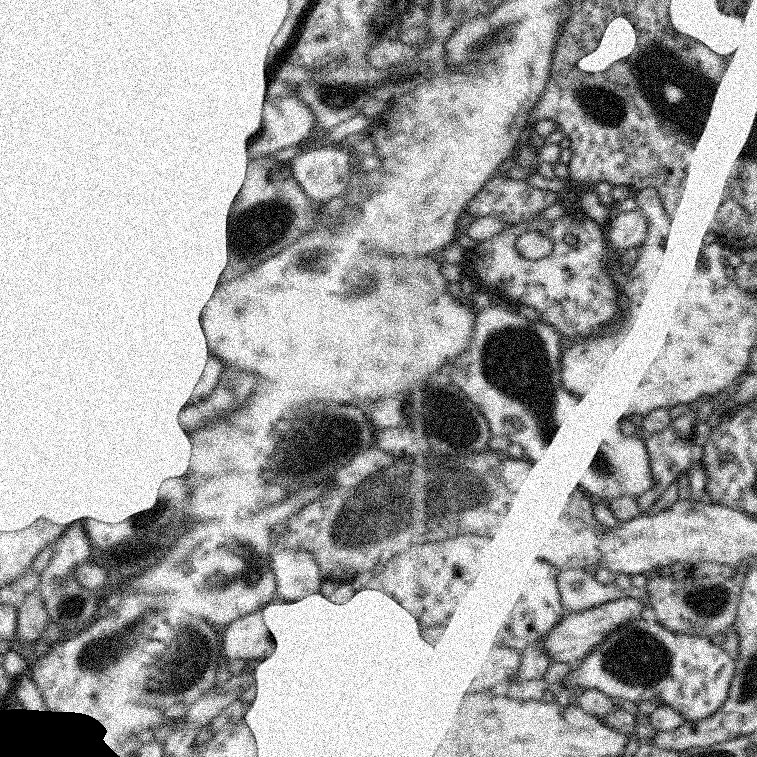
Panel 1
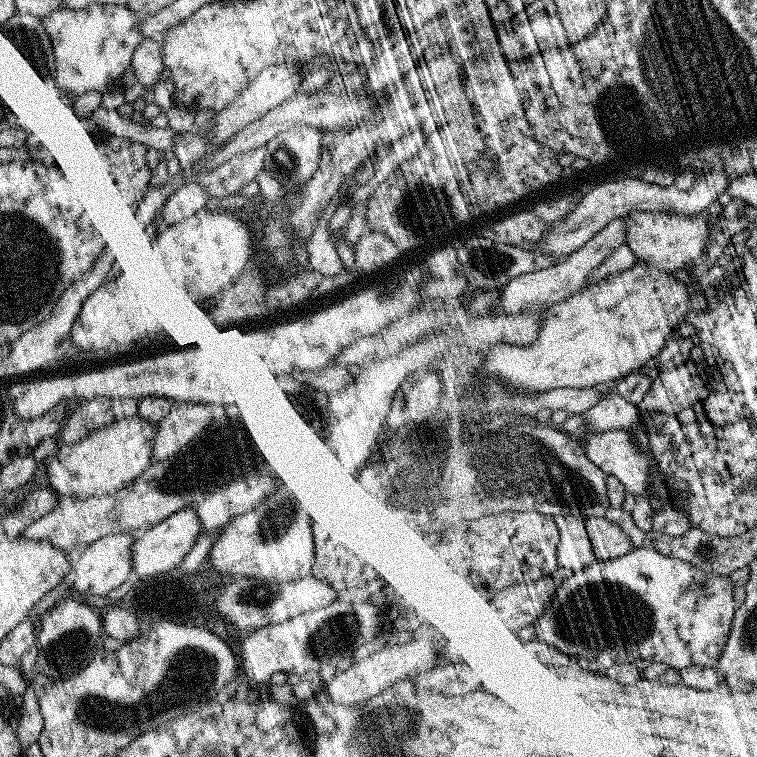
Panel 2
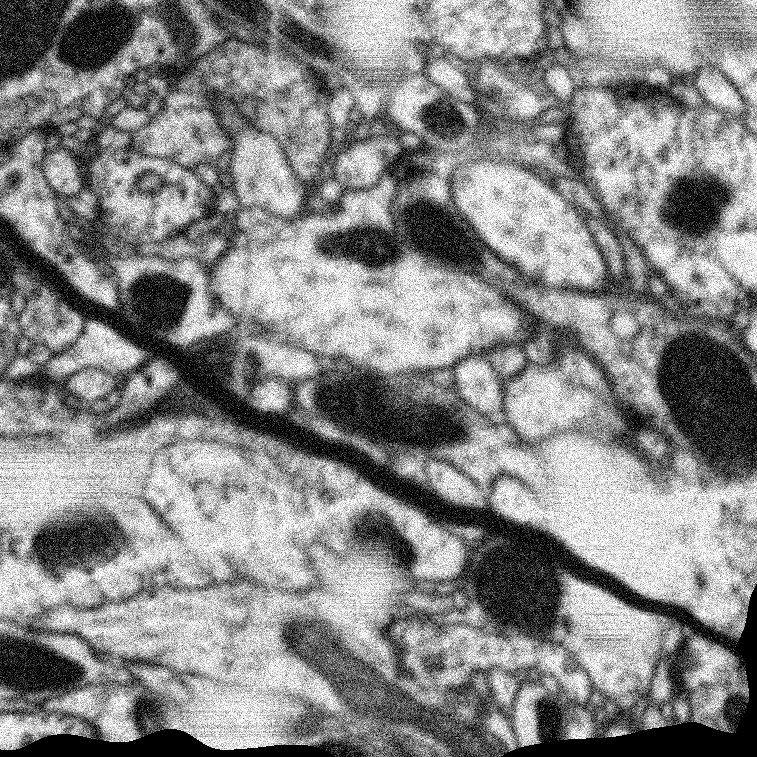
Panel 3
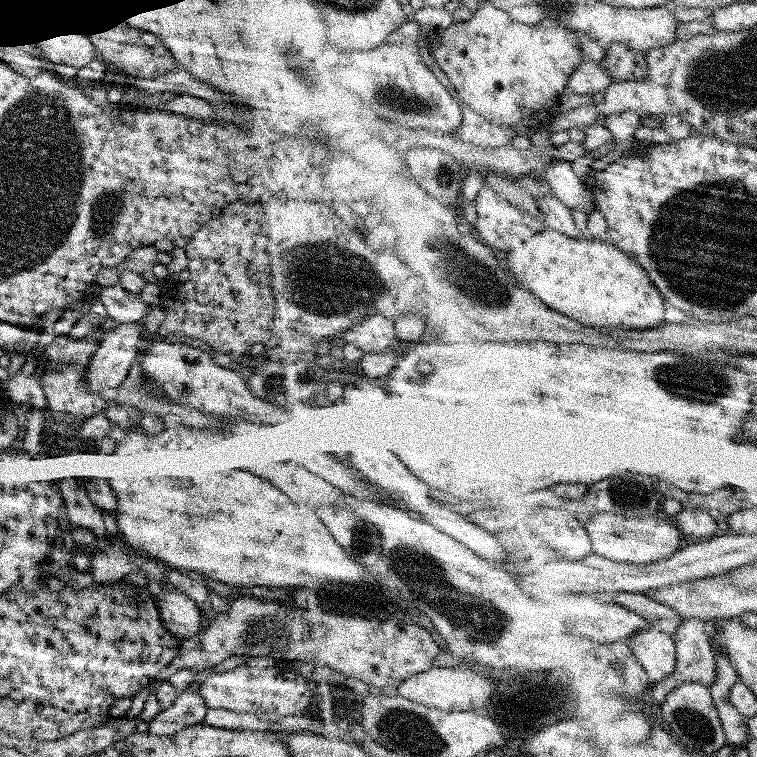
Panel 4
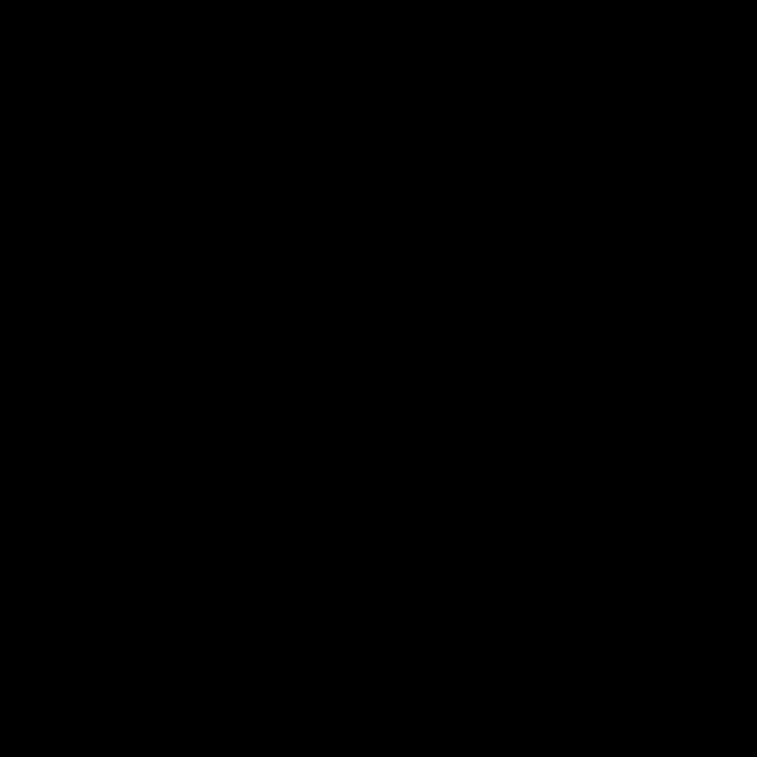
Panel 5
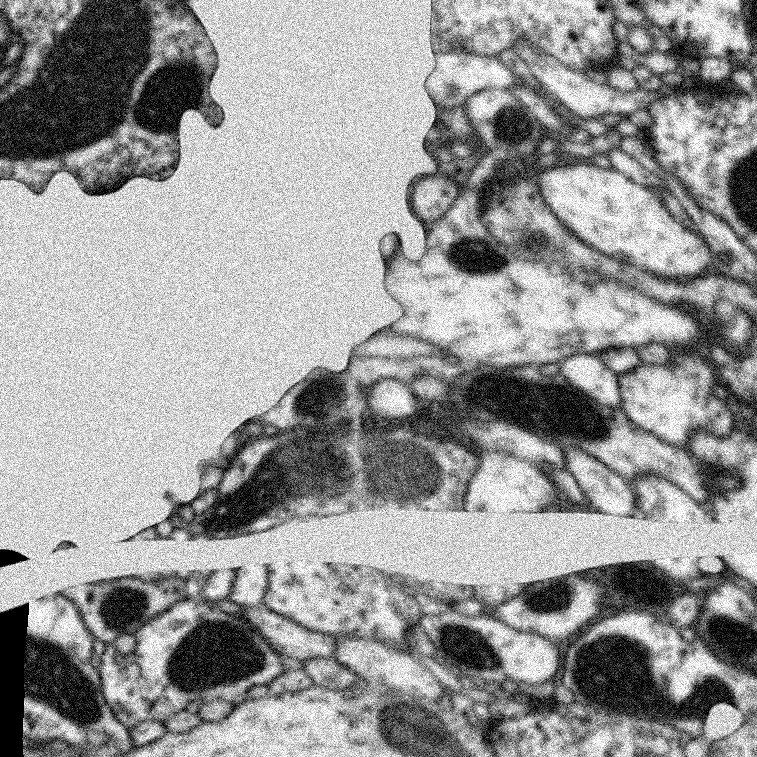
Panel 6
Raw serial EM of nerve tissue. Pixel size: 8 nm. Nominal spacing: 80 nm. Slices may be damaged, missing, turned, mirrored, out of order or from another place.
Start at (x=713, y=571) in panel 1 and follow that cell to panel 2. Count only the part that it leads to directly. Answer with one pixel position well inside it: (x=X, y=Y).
(x=720, y=556)

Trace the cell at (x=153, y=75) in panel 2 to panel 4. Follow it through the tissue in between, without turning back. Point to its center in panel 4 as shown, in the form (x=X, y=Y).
(x=590, y=76)

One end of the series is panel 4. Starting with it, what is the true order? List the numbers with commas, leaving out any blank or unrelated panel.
4, 2, 6, 3, 1

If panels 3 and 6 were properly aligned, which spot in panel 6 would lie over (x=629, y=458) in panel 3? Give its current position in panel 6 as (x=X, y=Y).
(x=748, y=439)

